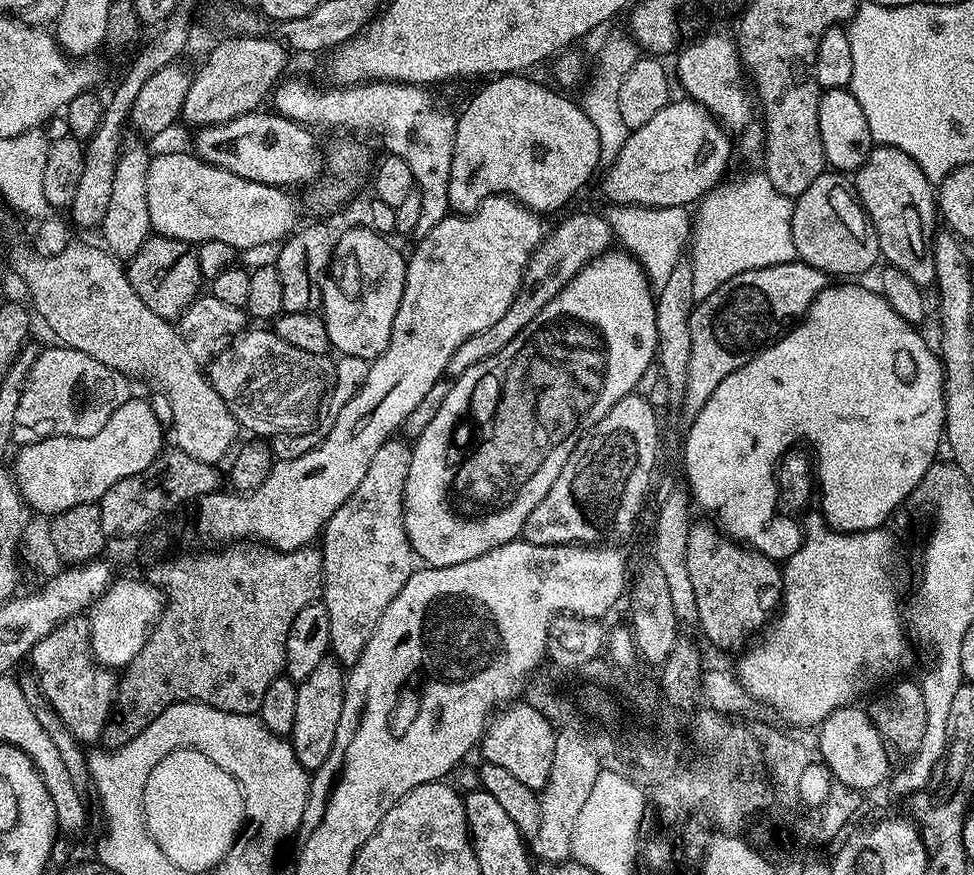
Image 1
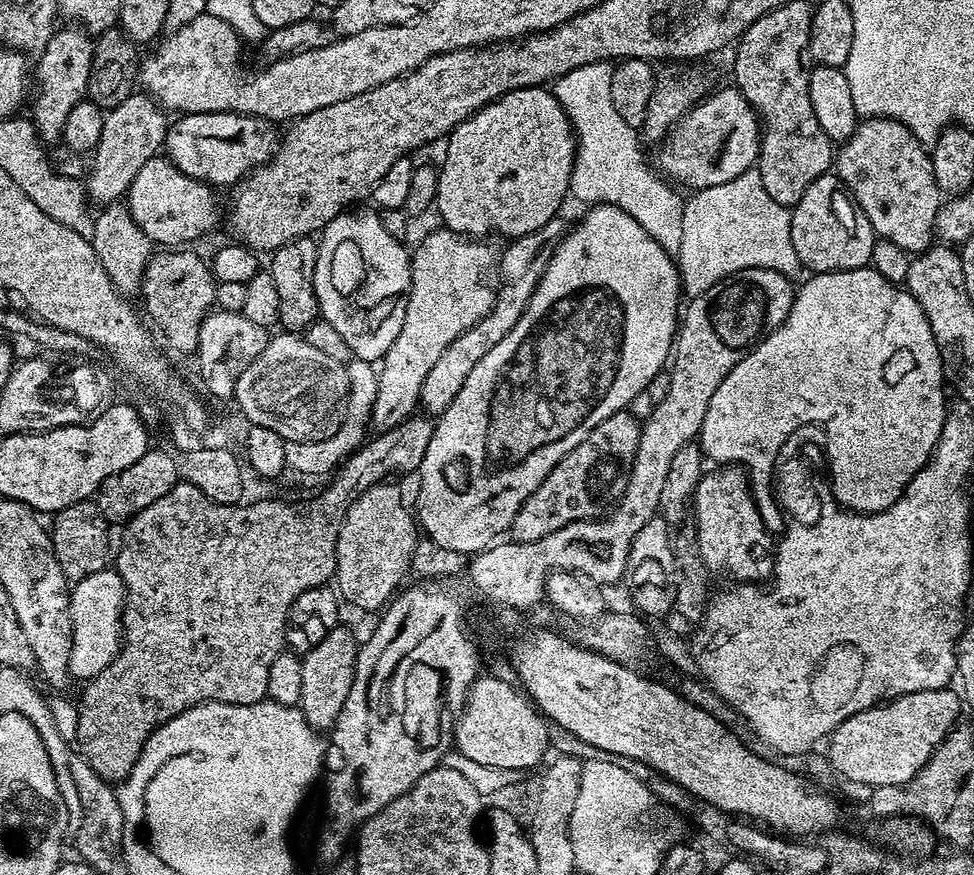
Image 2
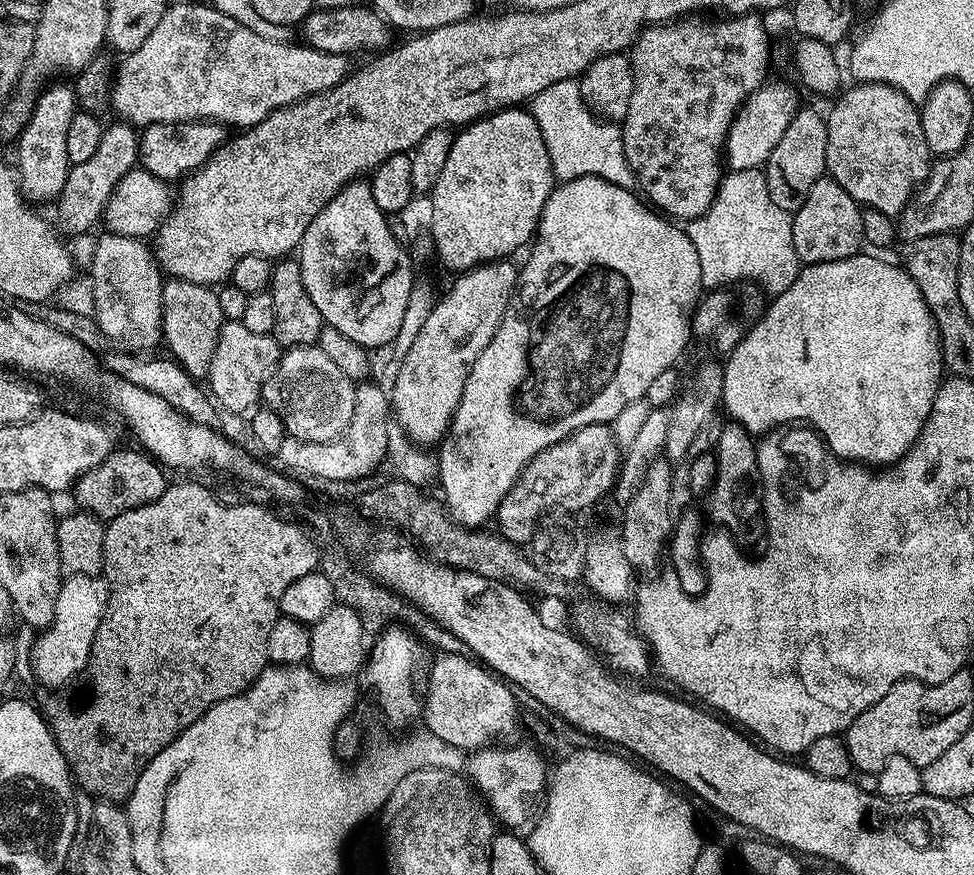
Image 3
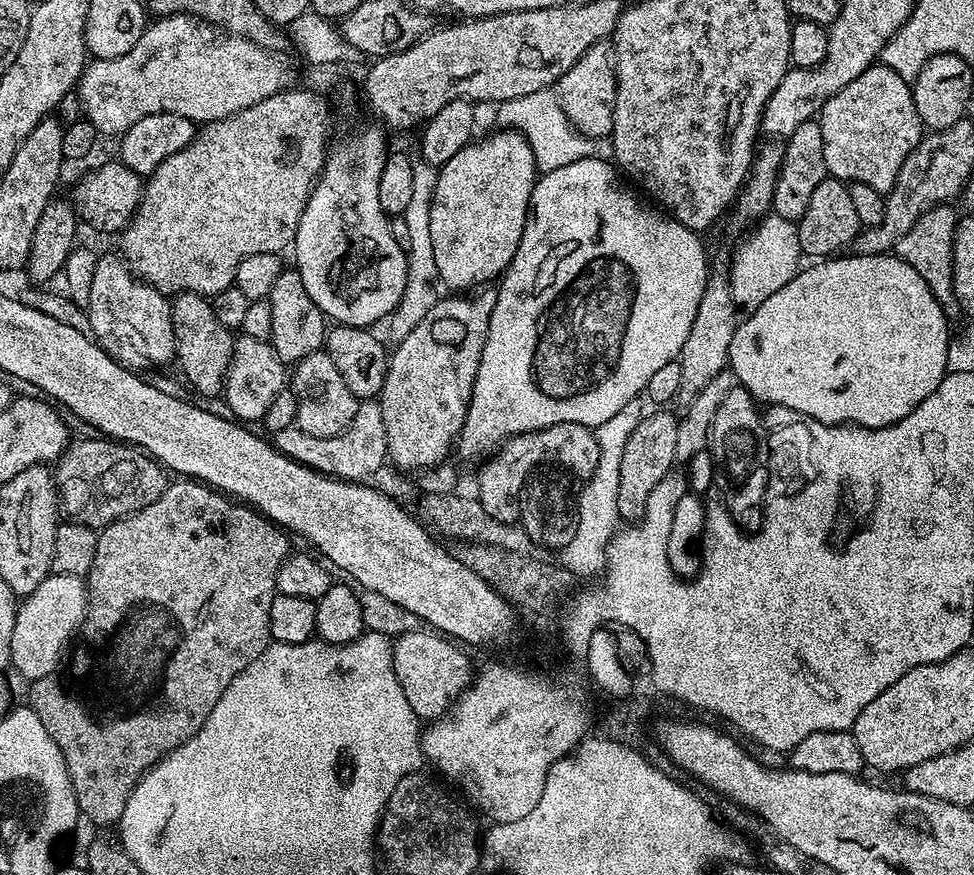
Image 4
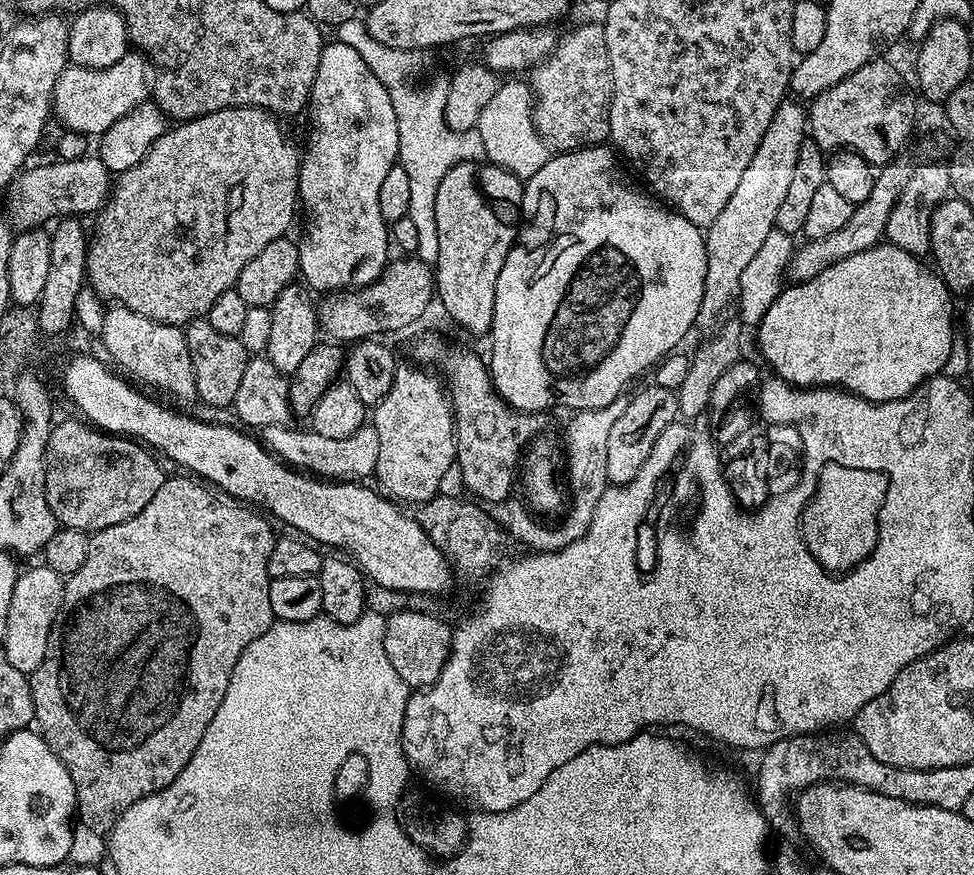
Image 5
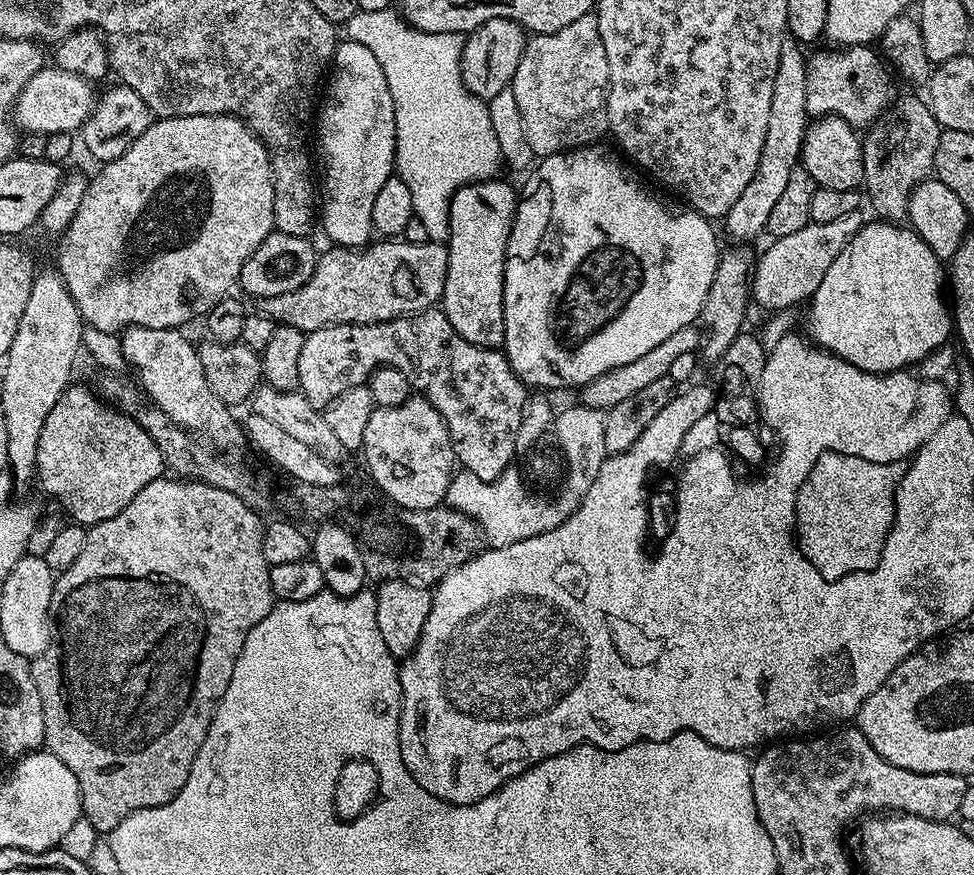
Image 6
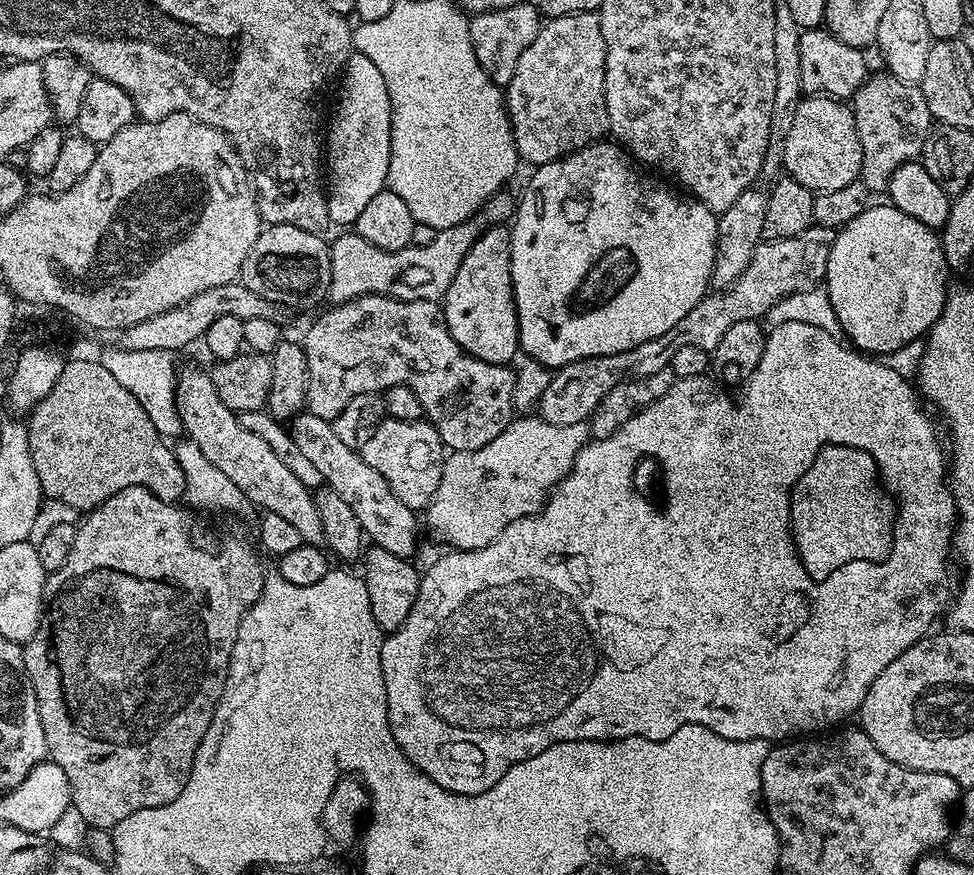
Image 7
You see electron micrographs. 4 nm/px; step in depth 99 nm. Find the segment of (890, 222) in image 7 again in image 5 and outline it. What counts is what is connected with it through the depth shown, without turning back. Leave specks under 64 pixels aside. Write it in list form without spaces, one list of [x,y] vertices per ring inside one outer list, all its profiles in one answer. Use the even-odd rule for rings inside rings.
[[[881,242],[870,250],[862,250],[862,254],[834,262],[830,270],[822,270],[814,278],[789,283],[755,329],[765,362],[779,379],[797,388],[843,386],[876,404],[909,396],[918,385],[943,373],[954,335],[953,293],[931,267],[924,268],[924,263],[919,256]]]

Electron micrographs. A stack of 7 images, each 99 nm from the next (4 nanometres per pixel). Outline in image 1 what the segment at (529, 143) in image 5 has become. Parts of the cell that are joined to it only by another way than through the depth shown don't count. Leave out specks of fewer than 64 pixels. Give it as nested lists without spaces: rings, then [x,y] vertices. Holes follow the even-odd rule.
[[[631,35],[612,36],[604,44],[604,49],[596,56],[596,65],[591,65],[590,75],[587,77],[584,88],[584,100],[582,107],[584,112],[594,122],[594,130],[598,130],[598,142],[600,143],[600,154],[605,161],[612,161],[618,154],[618,150],[626,142],[629,128],[618,110],[618,90],[622,78],[634,70],[634,66],[642,59],[642,49]],[[612,206],[606,212],[608,225],[612,227],[615,239],[622,243],[623,251],[631,256],[635,256],[636,260],[643,266],[644,272],[648,276],[648,282],[653,289],[659,290],[662,286],[666,286],[666,278],[670,278],[670,274],[674,270],[676,261],[681,255],[680,252],[680,215],[679,208],[641,208],[639,206]]]

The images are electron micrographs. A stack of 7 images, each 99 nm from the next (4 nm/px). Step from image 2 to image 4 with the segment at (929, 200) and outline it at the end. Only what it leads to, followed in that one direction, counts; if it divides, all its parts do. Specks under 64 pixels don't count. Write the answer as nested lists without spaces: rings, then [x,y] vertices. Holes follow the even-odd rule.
[[[879,62],[830,97],[821,106],[818,119],[822,126],[822,154],[826,158],[828,176],[852,184],[865,184],[870,186],[870,190],[878,190],[882,194],[891,192],[896,184],[896,175],[922,139],[922,125],[909,81]]]

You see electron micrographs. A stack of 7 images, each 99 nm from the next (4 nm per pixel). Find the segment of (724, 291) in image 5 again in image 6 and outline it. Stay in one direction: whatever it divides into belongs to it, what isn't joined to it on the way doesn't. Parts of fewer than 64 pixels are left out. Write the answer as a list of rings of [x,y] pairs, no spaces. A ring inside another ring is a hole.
[[[791,38],[782,42],[782,54],[778,54],[778,75],[774,77],[773,97],[770,102],[769,125],[766,126],[766,142],[763,143],[761,157],[754,177],[739,195],[731,210],[724,217],[727,232],[736,242],[748,242],[761,234],[767,227],[770,212],[778,202],[779,195],[786,190],[790,170],[800,164],[800,151],[804,145],[804,135],[810,123],[806,110],[806,52]]]

